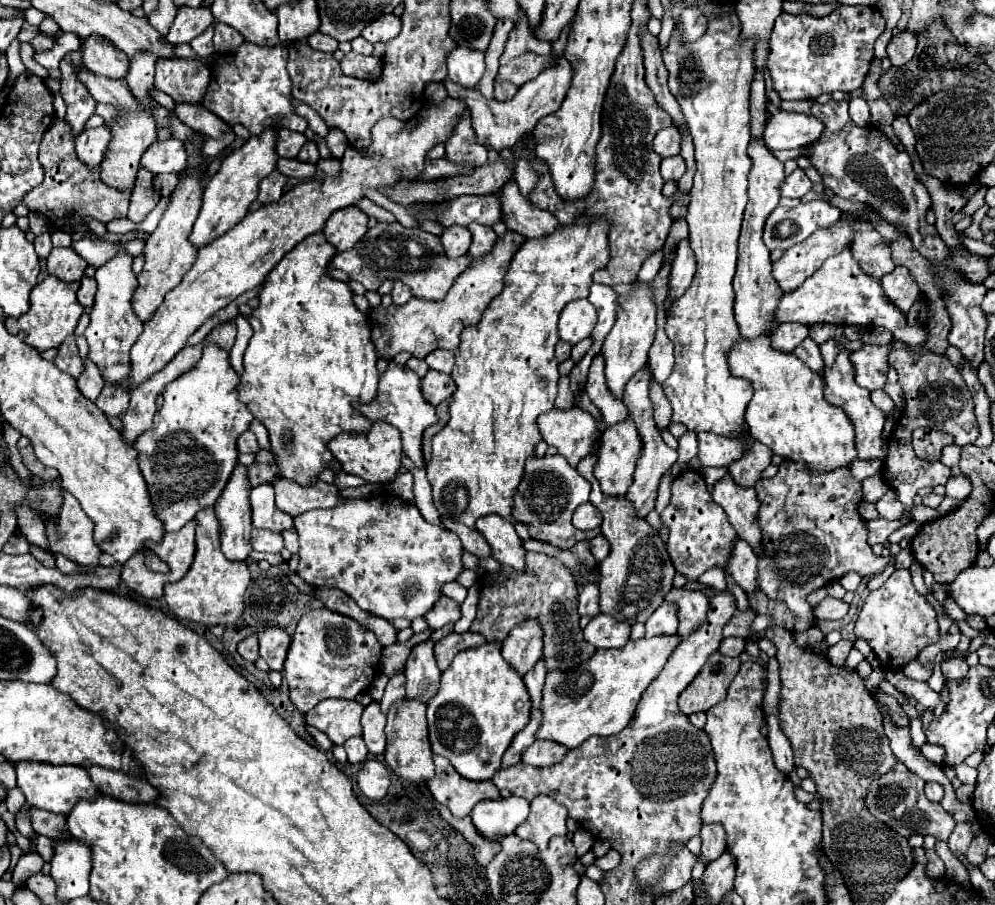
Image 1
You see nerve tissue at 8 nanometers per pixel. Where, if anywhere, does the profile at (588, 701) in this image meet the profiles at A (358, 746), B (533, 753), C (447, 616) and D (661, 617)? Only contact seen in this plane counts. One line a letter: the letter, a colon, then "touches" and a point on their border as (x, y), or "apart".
A: apart
B: touches (555, 742)
C: apart
D: touches (660, 634)

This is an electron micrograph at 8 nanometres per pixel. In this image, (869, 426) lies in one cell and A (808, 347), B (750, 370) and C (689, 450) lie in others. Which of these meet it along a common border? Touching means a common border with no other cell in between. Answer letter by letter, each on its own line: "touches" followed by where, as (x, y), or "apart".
A: touches (821, 358)
B: touches (841, 410)
C: apart

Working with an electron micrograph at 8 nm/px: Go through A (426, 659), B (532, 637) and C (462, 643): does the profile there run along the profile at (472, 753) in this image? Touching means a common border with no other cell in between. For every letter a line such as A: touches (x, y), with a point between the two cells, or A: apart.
A: touches (437, 689)
B: touches (507, 663)
C: touches (460, 652)

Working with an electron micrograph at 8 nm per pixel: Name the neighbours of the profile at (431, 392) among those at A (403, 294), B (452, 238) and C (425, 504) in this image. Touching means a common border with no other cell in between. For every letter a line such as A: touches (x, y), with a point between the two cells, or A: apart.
A: apart
B: apart
C: apart

